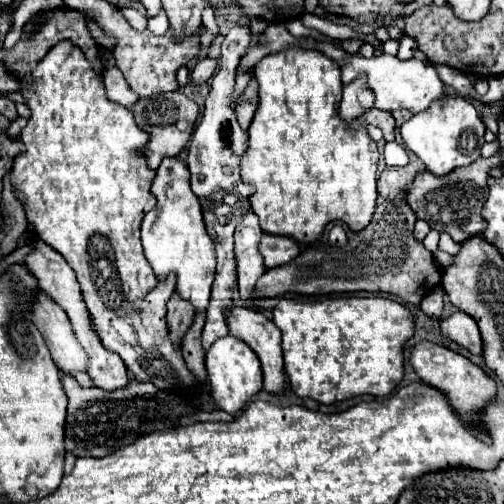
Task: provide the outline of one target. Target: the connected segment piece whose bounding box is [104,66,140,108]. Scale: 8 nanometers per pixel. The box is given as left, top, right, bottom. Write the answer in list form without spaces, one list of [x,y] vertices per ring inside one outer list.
[[[115,66],[104,70],[104,84],[106,84],[108,98],[112,102],[118,102],[126,108],[132,108],[132,104],[136,104],[140,100],[140,96],[128,88],[123,74]]]

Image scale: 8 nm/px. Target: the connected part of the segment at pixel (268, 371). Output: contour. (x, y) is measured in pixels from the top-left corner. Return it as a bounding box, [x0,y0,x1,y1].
[226,304,284,392]

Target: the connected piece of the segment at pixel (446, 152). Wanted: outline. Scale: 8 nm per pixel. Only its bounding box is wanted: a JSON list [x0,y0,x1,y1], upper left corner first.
[400,96,484,176]

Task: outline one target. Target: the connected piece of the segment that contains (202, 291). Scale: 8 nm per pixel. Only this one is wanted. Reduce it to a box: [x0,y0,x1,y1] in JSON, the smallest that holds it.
[142,158,216,314]

